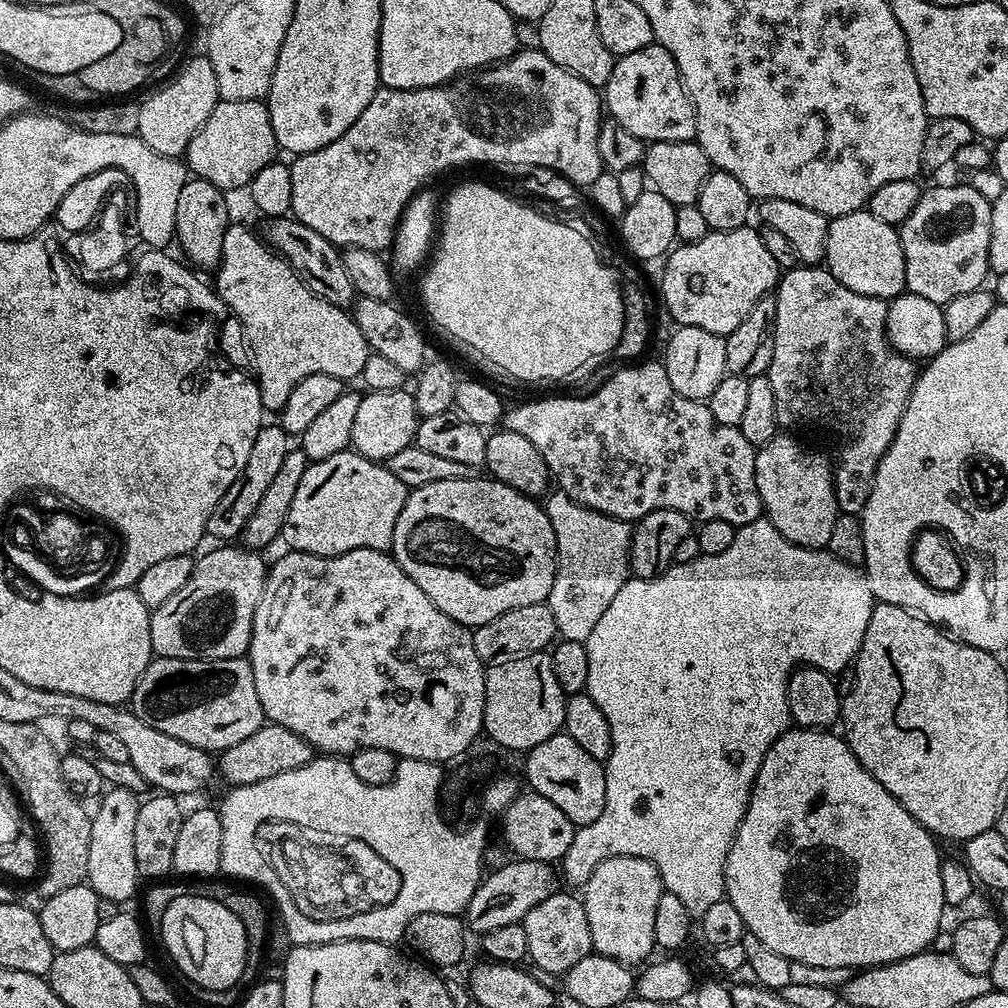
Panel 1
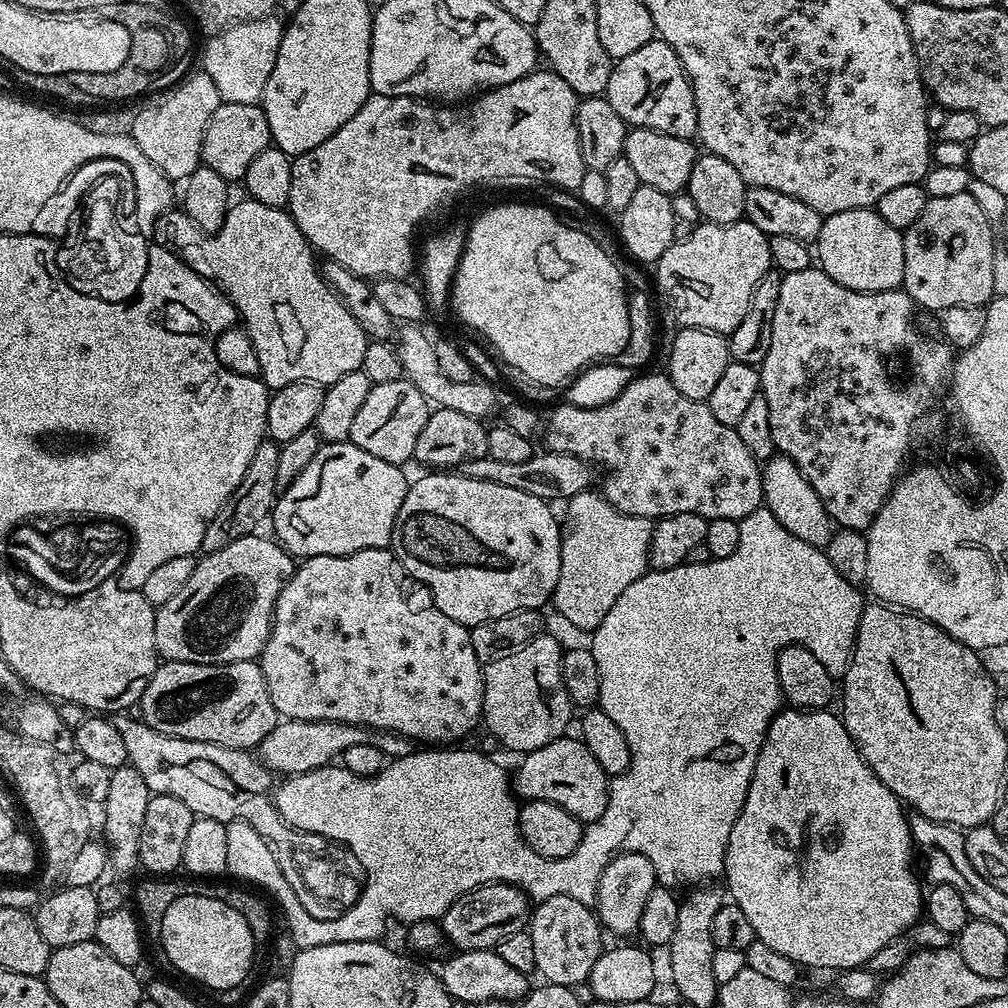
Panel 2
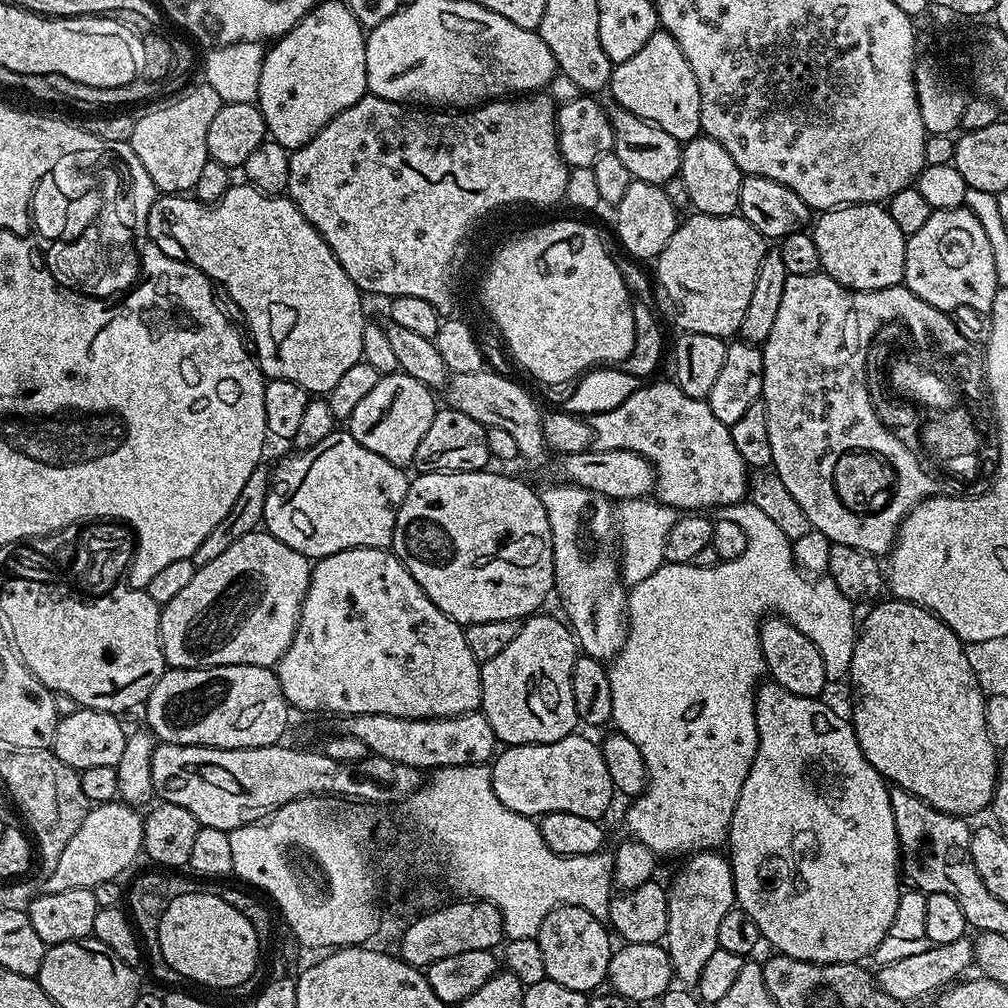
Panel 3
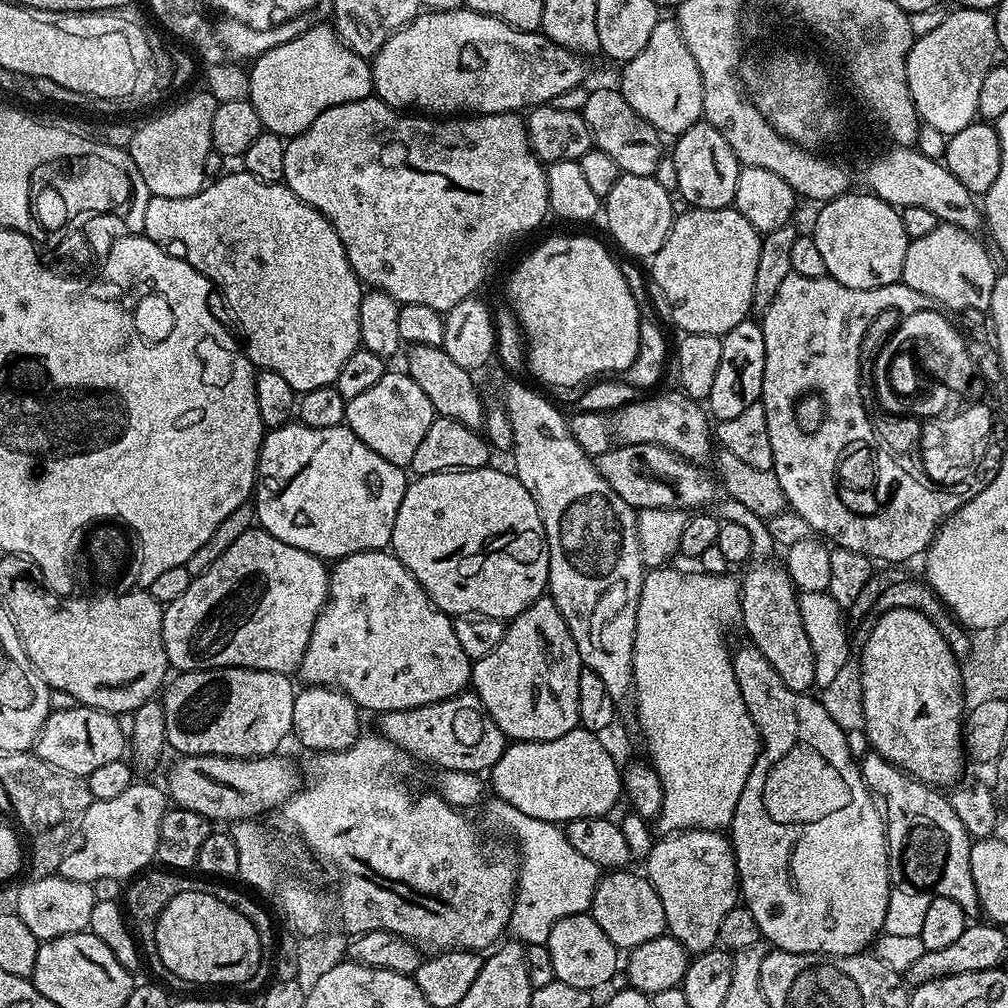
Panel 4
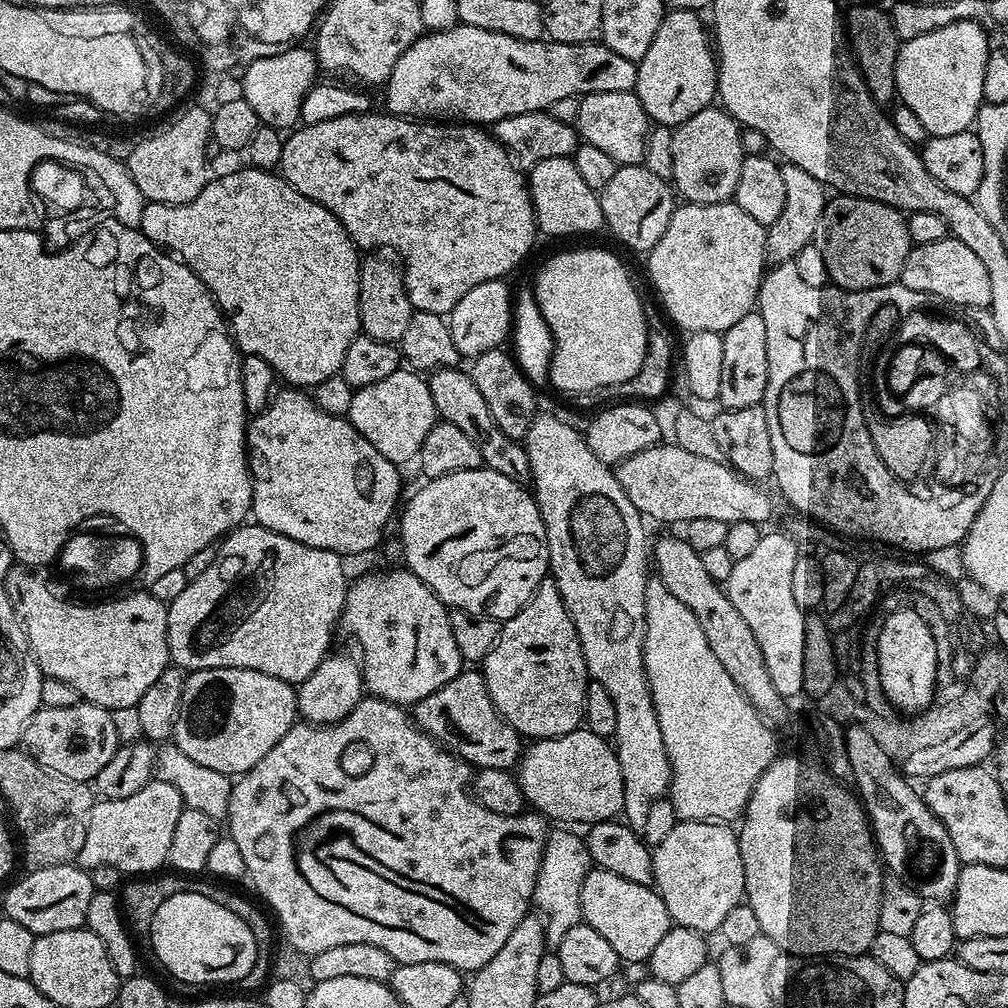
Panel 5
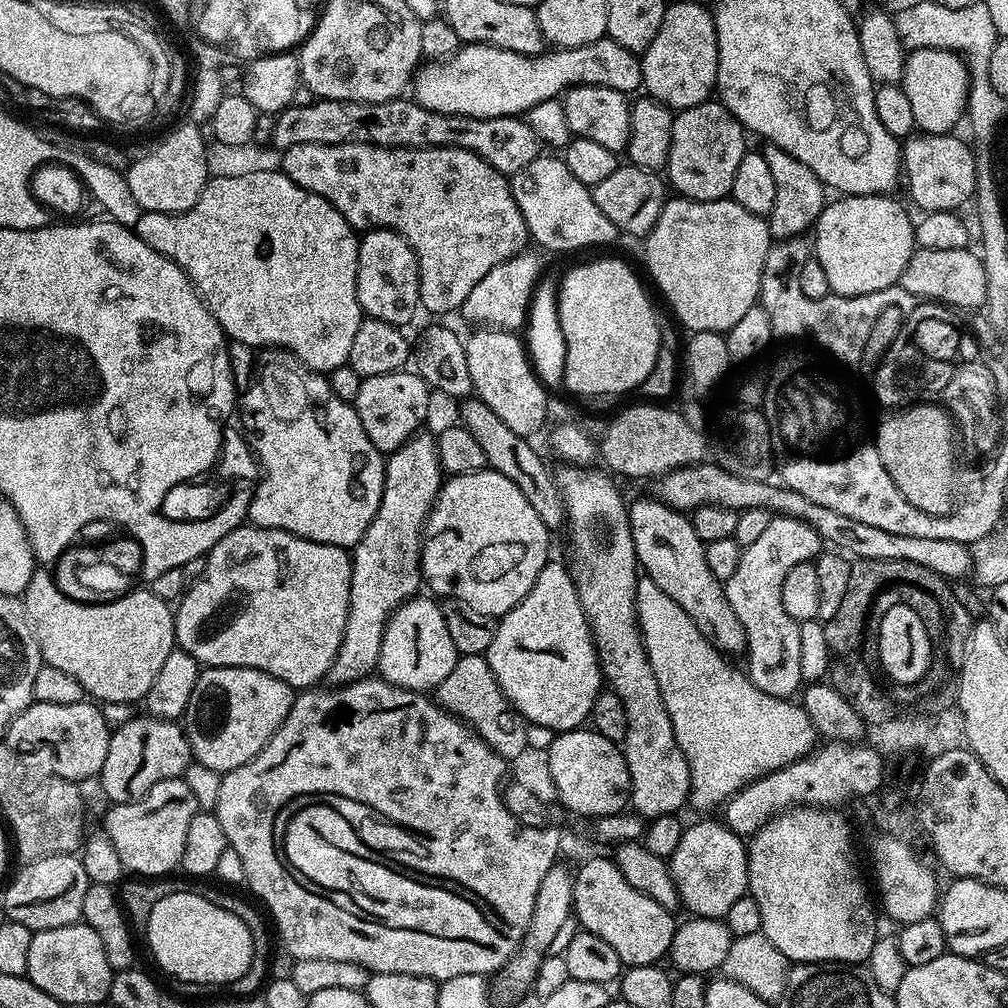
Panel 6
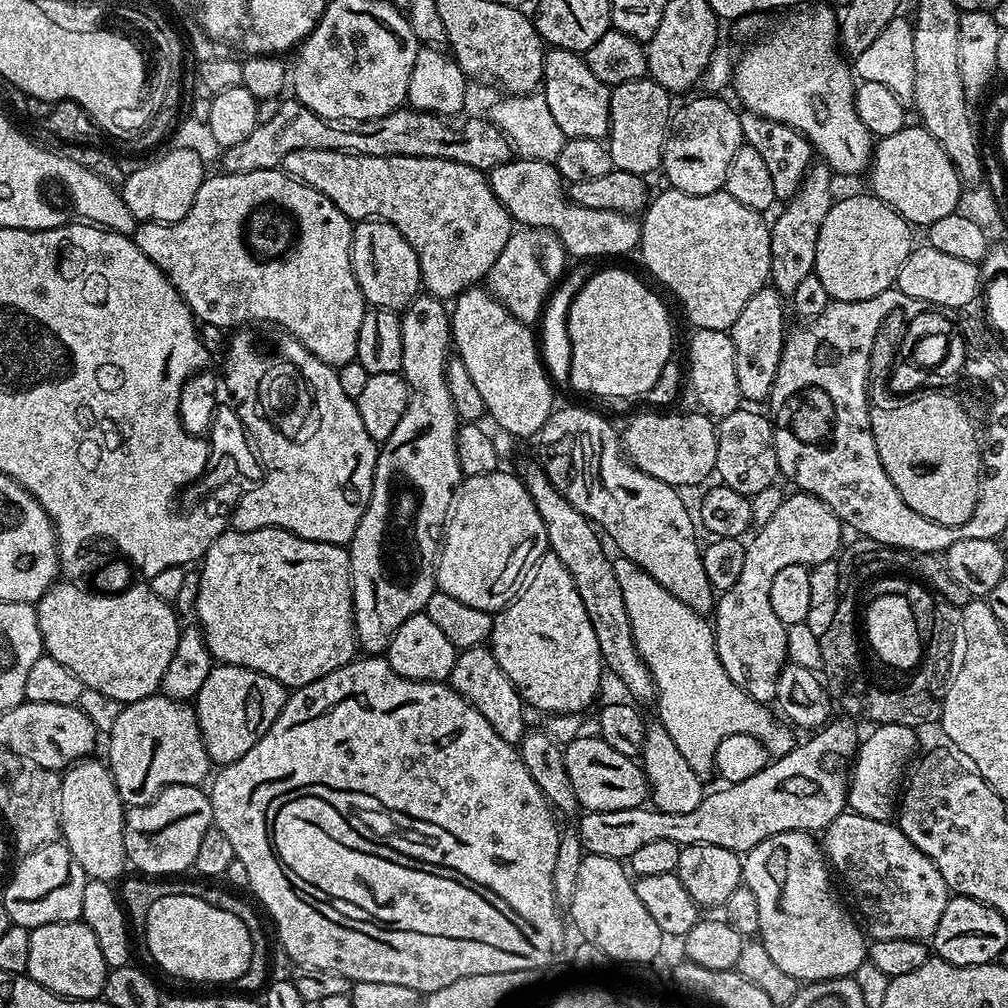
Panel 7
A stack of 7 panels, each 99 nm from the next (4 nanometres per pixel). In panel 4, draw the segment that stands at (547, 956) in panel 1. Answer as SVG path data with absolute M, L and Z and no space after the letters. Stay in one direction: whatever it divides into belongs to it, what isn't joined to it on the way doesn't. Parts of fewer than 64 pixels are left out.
M579 912L570 918L554 922L554 930L550 930L547 947L555 979L566 982L566 986L597 990L603 984L610 983L616 972L618 949L610 942L610 938L606 938L602 926L598 926L598 922L594 922L590 914Z

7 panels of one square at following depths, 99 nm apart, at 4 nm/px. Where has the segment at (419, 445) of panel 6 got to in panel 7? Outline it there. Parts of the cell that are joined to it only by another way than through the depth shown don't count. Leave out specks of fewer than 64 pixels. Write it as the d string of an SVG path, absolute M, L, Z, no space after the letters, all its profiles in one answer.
M421 294L404 309L400 316L400 325L402 326L402 366L400 367L400 372L408 383L406 414L402 414L402 422L398 422L394 434L390 434L390 438L379 445L376 454L374 478L372 479L370 502L362 514L362 522L358 522L358 530L354 530L354 538L351 539L348 545L348 557L352 567L352 617L356 627L356 643L368 654L387 653L392 641L392 635L396 633L398 626L402 626L402 622L406 622L406 618L421 615L426 602L430 602L430 594L434 594L438 590L436 586L436 561L439 557L439 545L443 537L444 525L447 523L447 519L452 511L454 497L462 483L462 473L458 466L458 450L456 449L458 417L456 415L456 407L450 396L450 386L446 386L446 374L444 373L450 359L450 353L448 353L448 348L450 352L449 309L441 301L437 300L435 296Z

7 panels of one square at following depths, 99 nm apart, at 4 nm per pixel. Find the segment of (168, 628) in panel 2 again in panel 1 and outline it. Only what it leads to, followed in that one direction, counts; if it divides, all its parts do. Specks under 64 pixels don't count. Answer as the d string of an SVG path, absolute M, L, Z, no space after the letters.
M216 546L195 564L191 555L159 560L138 578L138 598L151 610L150 642L157 657L225 660L247 653L254 610L262 598L269 565L259 551Z

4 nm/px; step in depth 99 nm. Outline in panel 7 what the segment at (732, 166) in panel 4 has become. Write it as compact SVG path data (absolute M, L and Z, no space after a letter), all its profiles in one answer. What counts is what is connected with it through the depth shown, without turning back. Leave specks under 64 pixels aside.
M703 94L697 100L684 104L672 113L672 123L664 143L662 171L667 183L679 192L701 196L723 189L726 170L744 143L740 112L732 109L719 95Z

